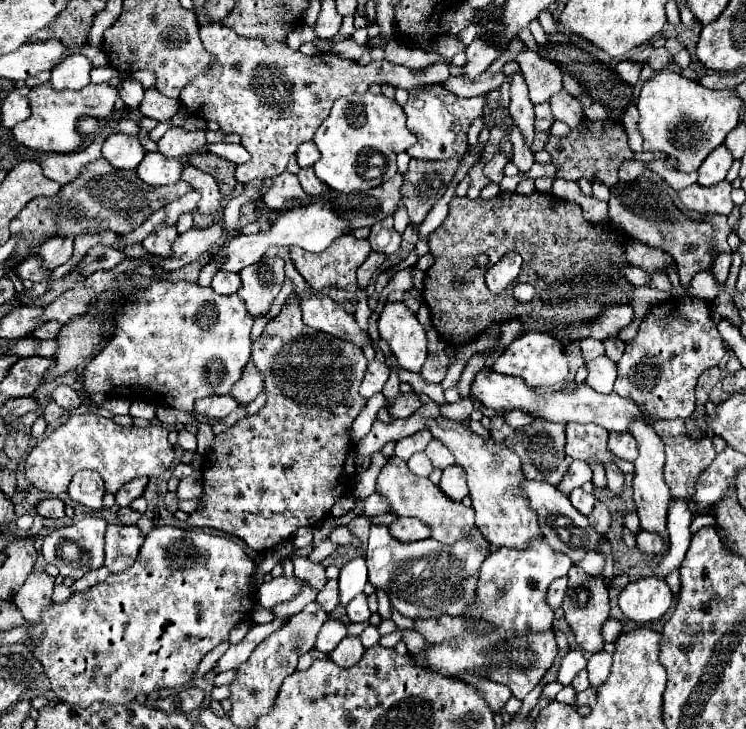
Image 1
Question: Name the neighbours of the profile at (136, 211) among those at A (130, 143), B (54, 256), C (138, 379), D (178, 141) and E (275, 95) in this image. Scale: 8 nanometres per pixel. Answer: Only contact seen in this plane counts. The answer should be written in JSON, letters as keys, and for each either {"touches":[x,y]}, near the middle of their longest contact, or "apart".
{"A":{"touches":[116,167]},"B":{"touches":[58,236]},"C":"apart","D":"apart","E":"apart"}

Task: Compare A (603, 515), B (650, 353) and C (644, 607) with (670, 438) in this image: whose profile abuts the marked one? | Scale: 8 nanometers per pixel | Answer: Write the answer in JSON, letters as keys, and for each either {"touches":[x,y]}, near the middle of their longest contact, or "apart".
{"A":"apart","B":{"touches":[670,419]},"C":"apart"}

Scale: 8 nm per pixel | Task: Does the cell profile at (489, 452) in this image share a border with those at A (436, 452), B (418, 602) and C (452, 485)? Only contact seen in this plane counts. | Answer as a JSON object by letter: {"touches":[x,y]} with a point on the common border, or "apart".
{"A":{"touches":[446,447]},"B":{"touches":[484,537]},"C":{"touches":[466,475]}}

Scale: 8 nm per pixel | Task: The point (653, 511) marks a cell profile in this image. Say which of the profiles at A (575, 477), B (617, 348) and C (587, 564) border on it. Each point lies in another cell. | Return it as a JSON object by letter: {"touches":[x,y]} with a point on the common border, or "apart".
{"A":"apart","B":"apart","C":"apart"}

